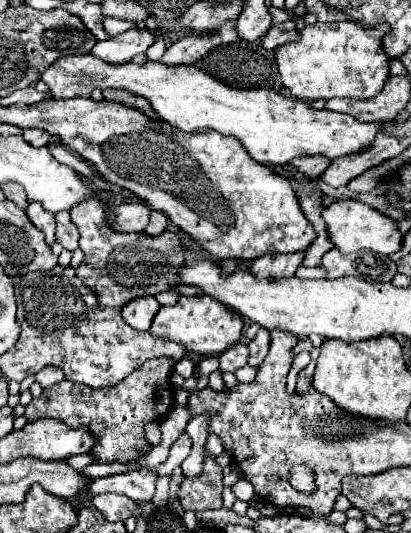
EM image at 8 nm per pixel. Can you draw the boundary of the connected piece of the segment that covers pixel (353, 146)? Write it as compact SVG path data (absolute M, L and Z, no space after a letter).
M83 55L55 61L41 79L49 85L53 99L89 97L93 89L105 87L133 91L147 97L159 117L177 129L185 129L187 133L215 129L223 135L233 135L255 161L265 165L285 165L295 157L315 155L335 161L369 149L377 133L383 131L381 123L363 123L347 113L333 113L327 109L315 111L309 103L283 97L271 89L231 89L193 65L167 67L159 61L147 61L143 65L107 65L97 57Z

